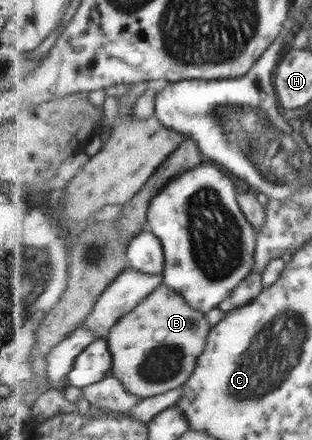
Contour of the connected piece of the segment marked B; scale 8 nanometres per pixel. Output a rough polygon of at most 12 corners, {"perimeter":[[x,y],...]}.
{"perimeter":[[168,285],[106,338],[146,399],[183,386],[212,327]]}

